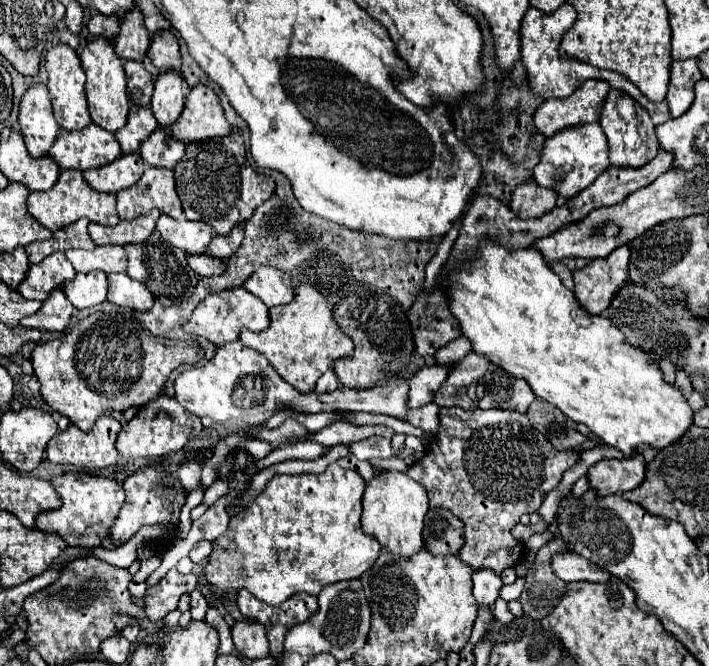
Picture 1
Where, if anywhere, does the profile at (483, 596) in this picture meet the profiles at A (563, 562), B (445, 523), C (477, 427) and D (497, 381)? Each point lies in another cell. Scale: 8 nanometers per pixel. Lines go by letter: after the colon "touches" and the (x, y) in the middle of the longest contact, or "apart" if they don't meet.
A: apart
B: apart
C: touches (487, 568)
D: apart

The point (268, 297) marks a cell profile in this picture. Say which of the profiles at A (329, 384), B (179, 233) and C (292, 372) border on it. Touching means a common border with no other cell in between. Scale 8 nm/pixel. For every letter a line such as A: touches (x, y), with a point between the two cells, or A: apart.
A: apart
B: apart
C: touches (288, 302)

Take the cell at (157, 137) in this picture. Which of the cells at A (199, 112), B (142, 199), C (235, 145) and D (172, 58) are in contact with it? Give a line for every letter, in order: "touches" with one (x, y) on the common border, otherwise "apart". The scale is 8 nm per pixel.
A: touches (176, 139)
B: touches (161, 167)
C: touches (181, 159)
D: apart

